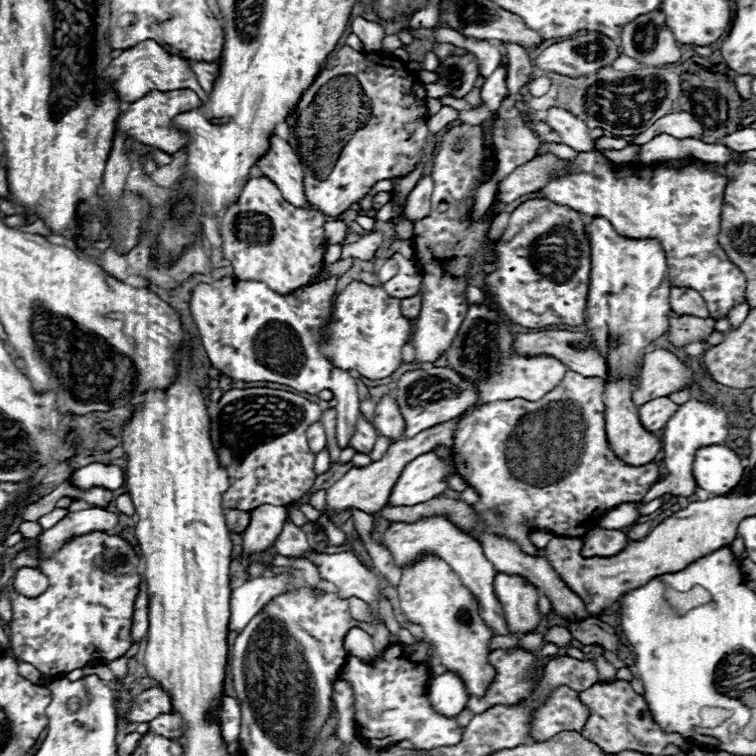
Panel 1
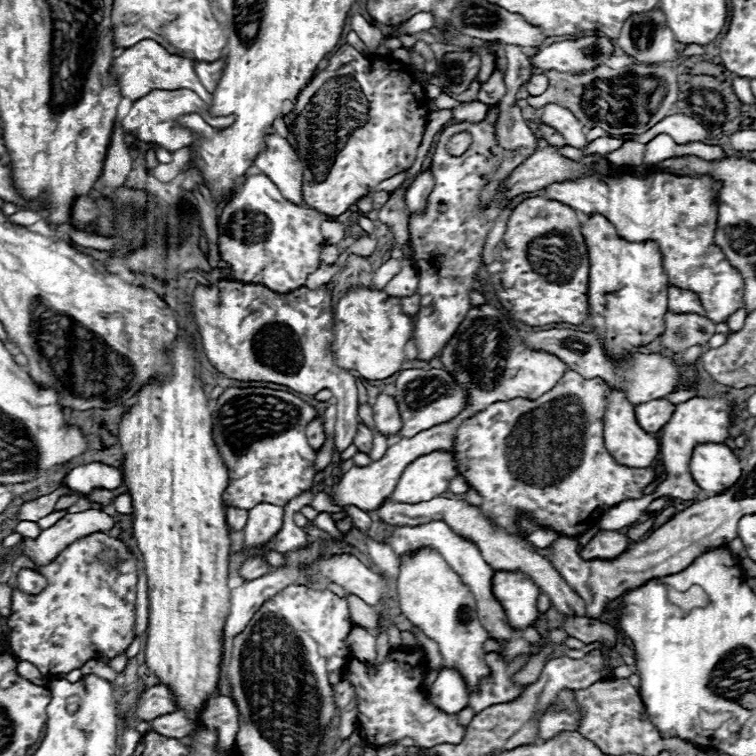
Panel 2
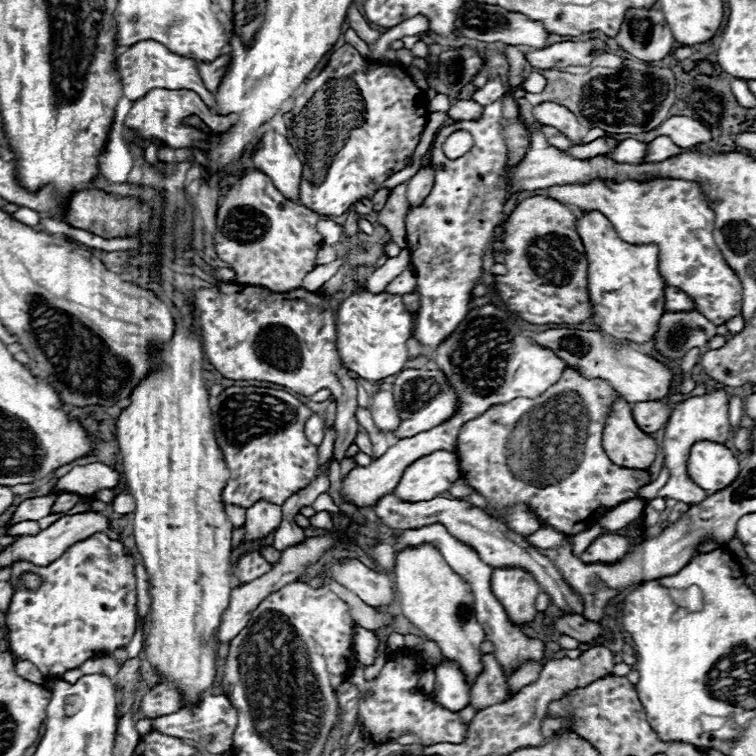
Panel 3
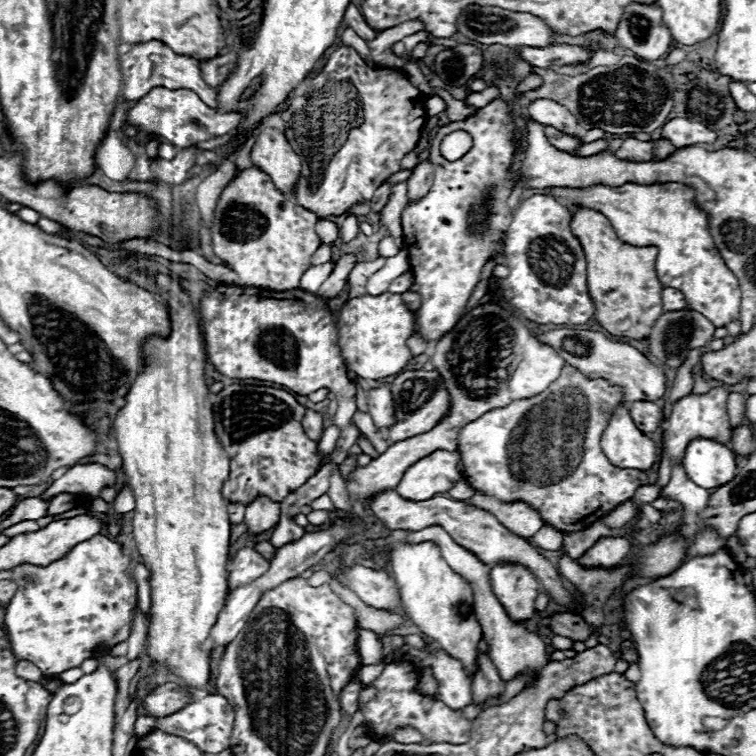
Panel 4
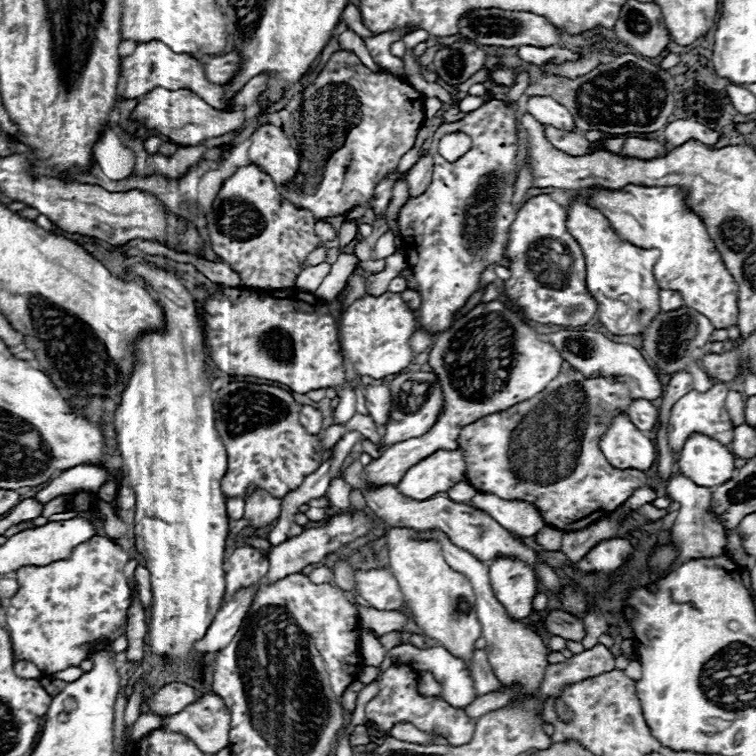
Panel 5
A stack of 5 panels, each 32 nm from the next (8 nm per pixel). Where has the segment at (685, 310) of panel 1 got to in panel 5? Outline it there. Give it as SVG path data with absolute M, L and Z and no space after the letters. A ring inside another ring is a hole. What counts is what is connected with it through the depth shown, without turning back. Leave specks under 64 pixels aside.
M660 290L658 300L660 300L660 310L664 310L664 312L676 310L676 308L684 306L680 294L674 294L674 290Z

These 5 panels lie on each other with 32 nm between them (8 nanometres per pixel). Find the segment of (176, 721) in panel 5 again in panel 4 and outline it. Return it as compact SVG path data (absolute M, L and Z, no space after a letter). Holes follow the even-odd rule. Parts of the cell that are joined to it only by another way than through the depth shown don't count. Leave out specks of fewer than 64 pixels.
M200 694L192 704L182 708L176 714L158 718L158 730L170 732L176 736L184 736L190 742L194 742L202 752L218 754L226 748L230 748L230 732L234 724L234 710L230 710L228 702L220 694Z

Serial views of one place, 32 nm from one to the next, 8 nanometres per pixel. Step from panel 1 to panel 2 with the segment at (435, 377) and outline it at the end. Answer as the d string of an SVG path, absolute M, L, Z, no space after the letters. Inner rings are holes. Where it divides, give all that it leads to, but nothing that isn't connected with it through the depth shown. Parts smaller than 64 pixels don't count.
M434 368L434 370L402 370L398 380L394 382L394 400L398 404L400 410L400 418L402 418L402 428L398 432L400 438L412 438L414 434L428 430L436 424L448 422L450 418L454 418L466 404L464 400L464 392L460 388L456 388L456 384L452 382L452 376L442 370L442 368Z

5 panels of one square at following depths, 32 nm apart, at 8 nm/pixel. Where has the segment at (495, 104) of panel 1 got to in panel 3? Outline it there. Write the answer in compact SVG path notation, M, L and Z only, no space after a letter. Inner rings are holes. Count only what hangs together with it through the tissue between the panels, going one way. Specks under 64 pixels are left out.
M496 76L496 78L490 80L482 90L478 90L478 92L472 96L472 100L474 100L476 104L480 104L480 106L486 106L486 104L490 104L490 102L494 102L494 100L500 100L502 96L504 96L504 88L502 88L500 78Z

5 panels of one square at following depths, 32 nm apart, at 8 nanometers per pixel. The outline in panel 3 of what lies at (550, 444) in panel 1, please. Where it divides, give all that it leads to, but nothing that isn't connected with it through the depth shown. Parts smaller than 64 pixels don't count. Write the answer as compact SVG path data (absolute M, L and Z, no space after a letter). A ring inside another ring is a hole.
M566 366L560 380L544 394L536 398L516 398L506 406L492 406L486 414L466 422L460 428L456 454L460 460L462 478L478 494L498 506L526 504L538 514L544 526L552 526L562 534L578 534L590 528L620 502L636 498L638 488L650 482L648 470L614 466L602 448L602 430L616 398L618 392L606 380L588 380L574 368Z

